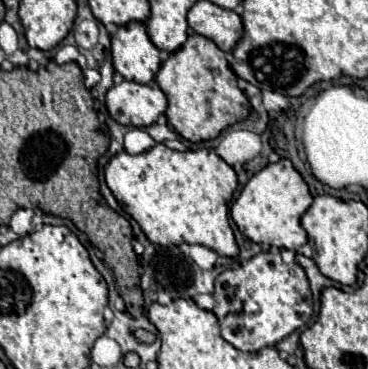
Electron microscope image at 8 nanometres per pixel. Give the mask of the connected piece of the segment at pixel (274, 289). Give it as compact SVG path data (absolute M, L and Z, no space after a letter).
M279 251L257 253L241 261L237 269L225 269L215 279L213 313L219 319L221 337L239 351L259 351L285 339L303 327L313 315L311 289L301 265L285 265Z

